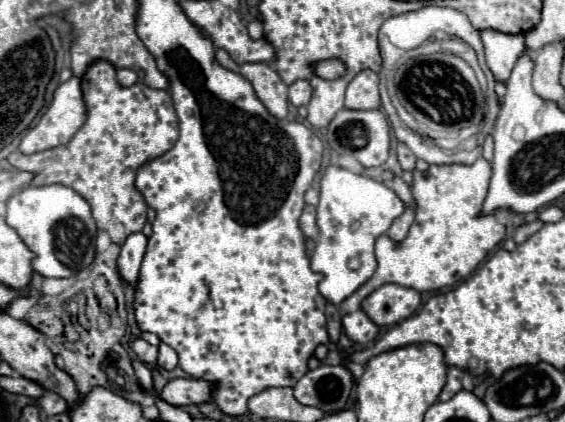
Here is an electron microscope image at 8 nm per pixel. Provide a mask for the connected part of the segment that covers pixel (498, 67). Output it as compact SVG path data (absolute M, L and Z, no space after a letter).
M481 30L481 40L483 40L487 66L491 68L495 80L507 82L509 72L517 62L517 56L521 56L525 48L524 35Z

